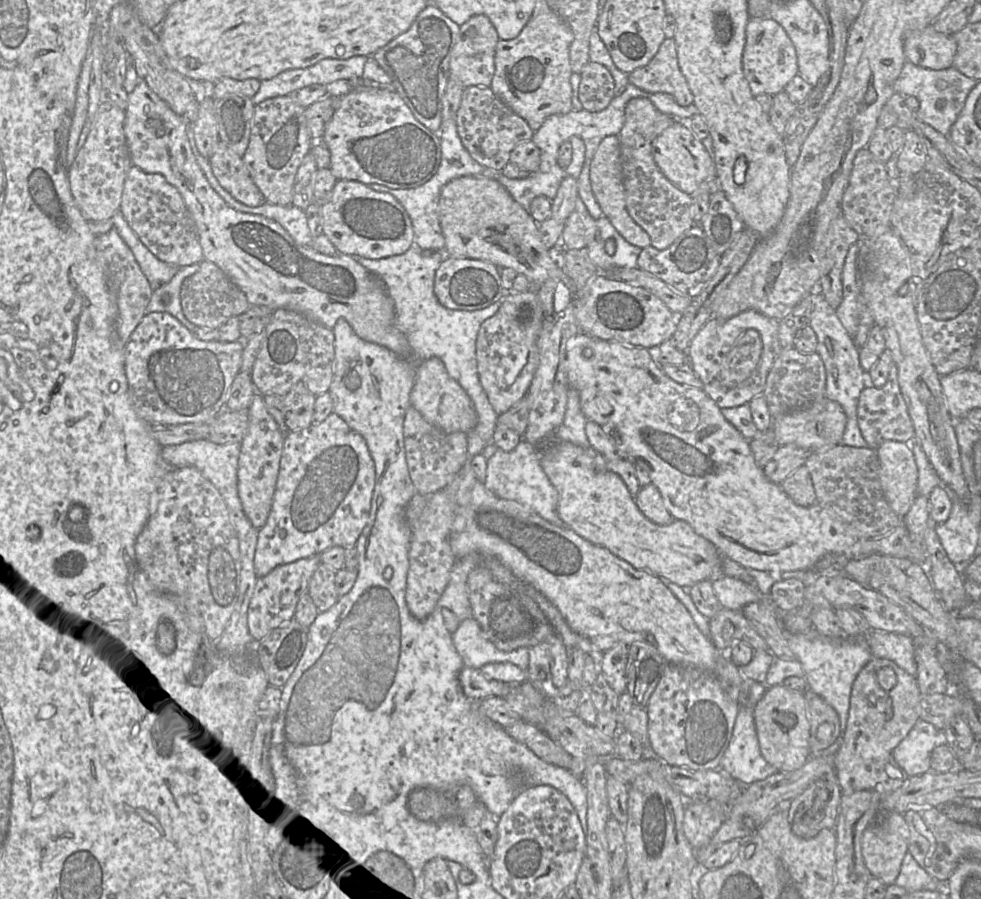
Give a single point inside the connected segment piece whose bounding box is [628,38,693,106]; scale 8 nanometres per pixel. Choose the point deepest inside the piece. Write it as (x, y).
(662, 74)

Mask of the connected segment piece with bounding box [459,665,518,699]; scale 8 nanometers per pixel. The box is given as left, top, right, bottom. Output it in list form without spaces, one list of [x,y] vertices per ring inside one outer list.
[[[466,665],[459,674],[459,682],[464,694],[472,699],[484,699],[507,695],[516,684],[486,677],[480,670]]]

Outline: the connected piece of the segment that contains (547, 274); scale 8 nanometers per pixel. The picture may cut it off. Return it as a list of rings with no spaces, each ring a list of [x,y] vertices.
[[[463,176],[449,182],[439,197],[439,221],[445,238],[445,254],[450,258],[476,259],[511,268],[532,283],[531,291],[538,291],[548,280],[560,280],[565,273],[544,246],[539,224],[529,211],[516,202],[508,190],[497,180],[486,177]]]

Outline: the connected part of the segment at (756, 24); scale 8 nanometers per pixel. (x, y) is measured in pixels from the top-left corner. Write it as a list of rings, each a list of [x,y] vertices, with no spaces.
[[[754,18],[748,21],[742,68],[754,96],[773,96],[784,91],[790,80],[799,74],[795,46],[783,27],[772,18]]]

